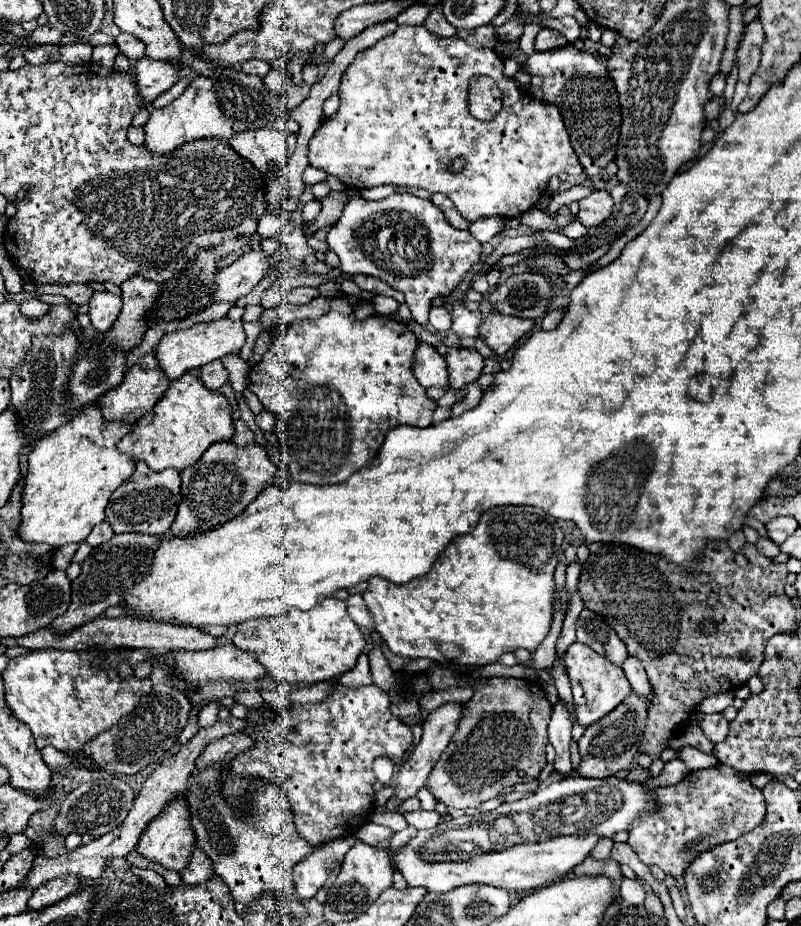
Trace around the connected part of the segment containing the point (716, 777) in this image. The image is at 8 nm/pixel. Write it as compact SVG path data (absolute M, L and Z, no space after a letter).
M725 764L693 770L679 784L657 788L655 792L659 792L659 804L663 804L663 808L659 808L655 816L643 816L643 820L627 828L627 842L647 866L657 864L665 874L675 876L681 892L685 890L683 872L697 854L717 844L737 840L761 824L767 814L761 790L755 788L749 778L739 780L737 770Z

